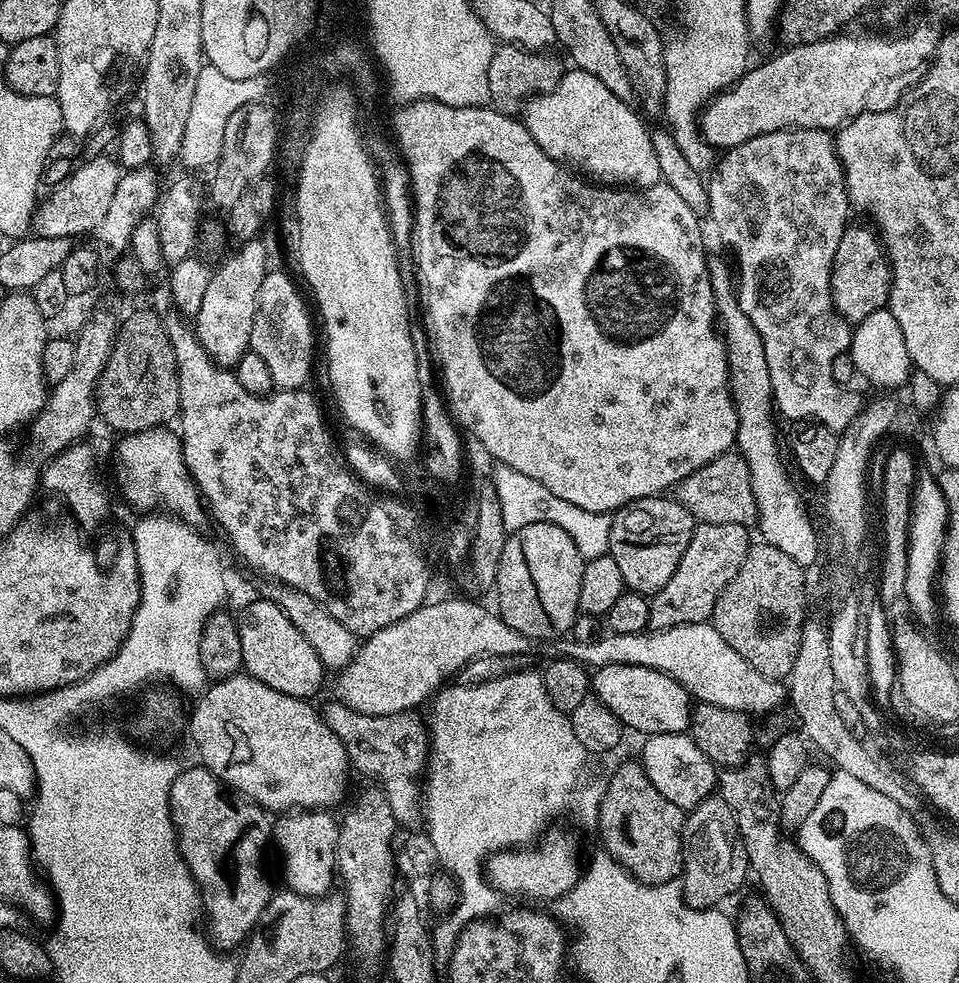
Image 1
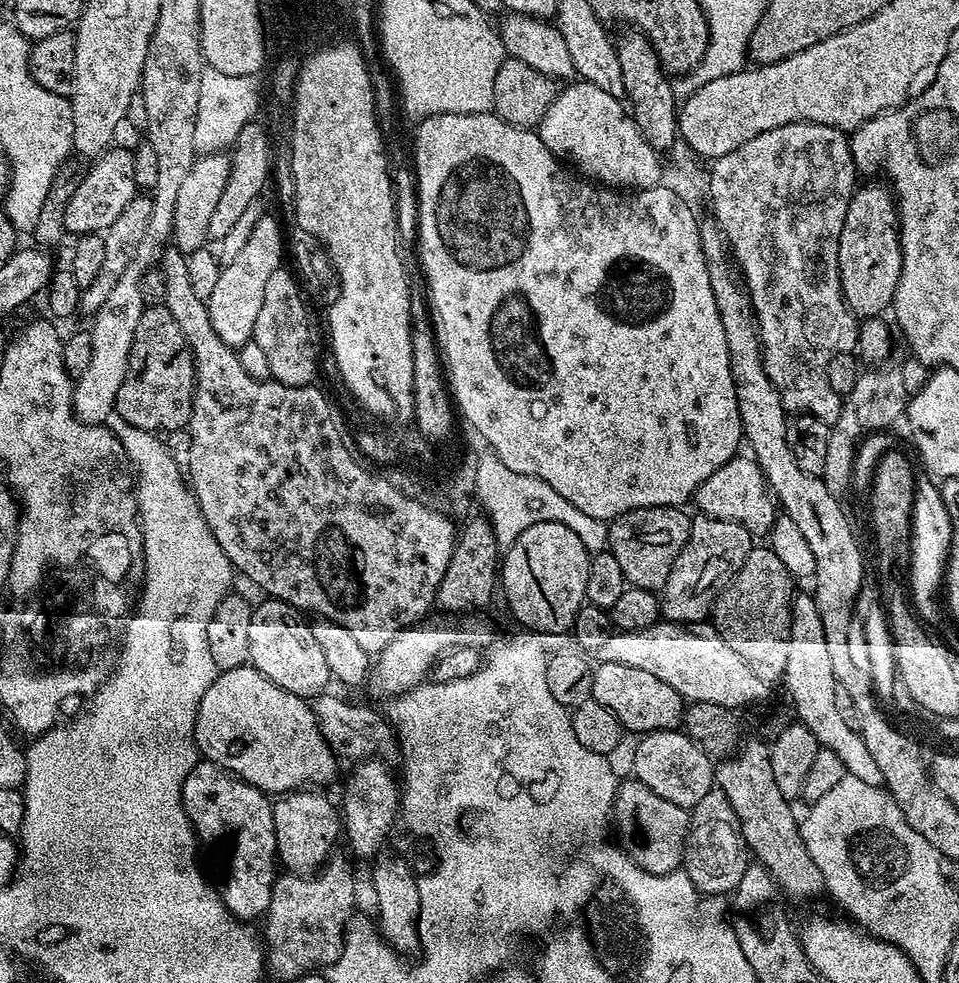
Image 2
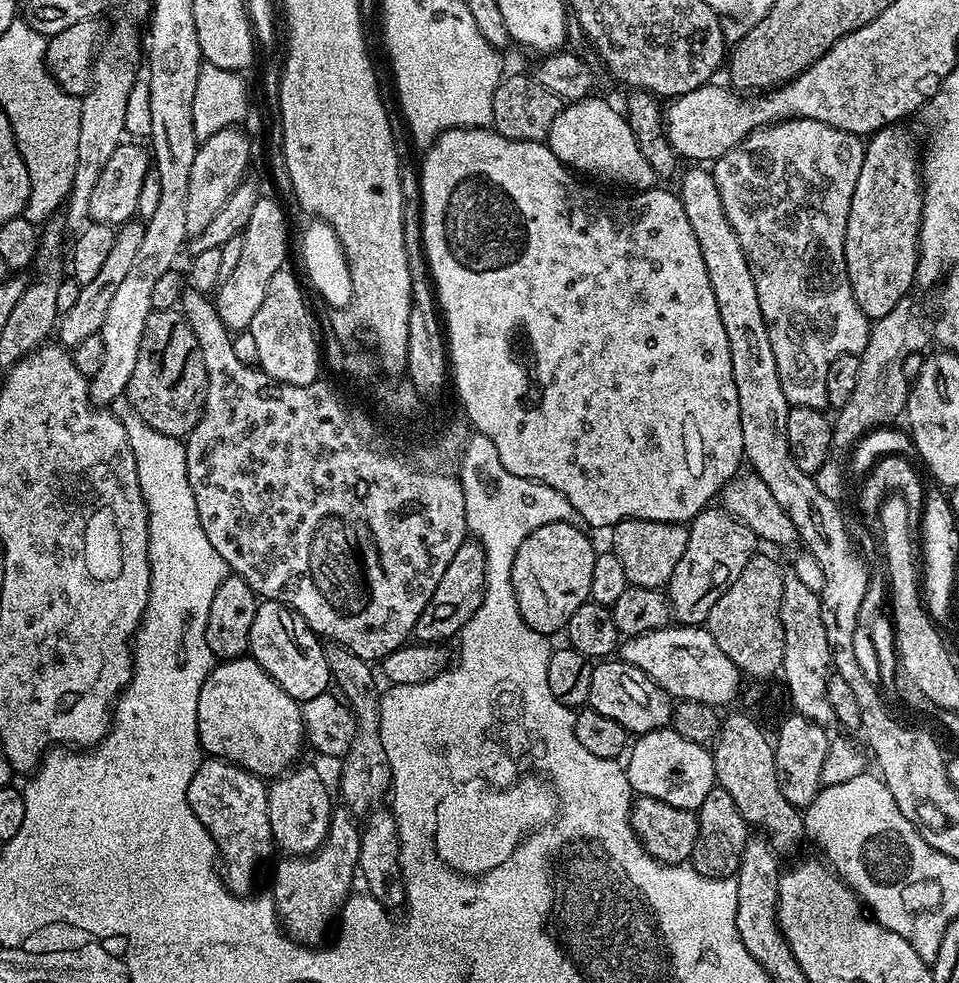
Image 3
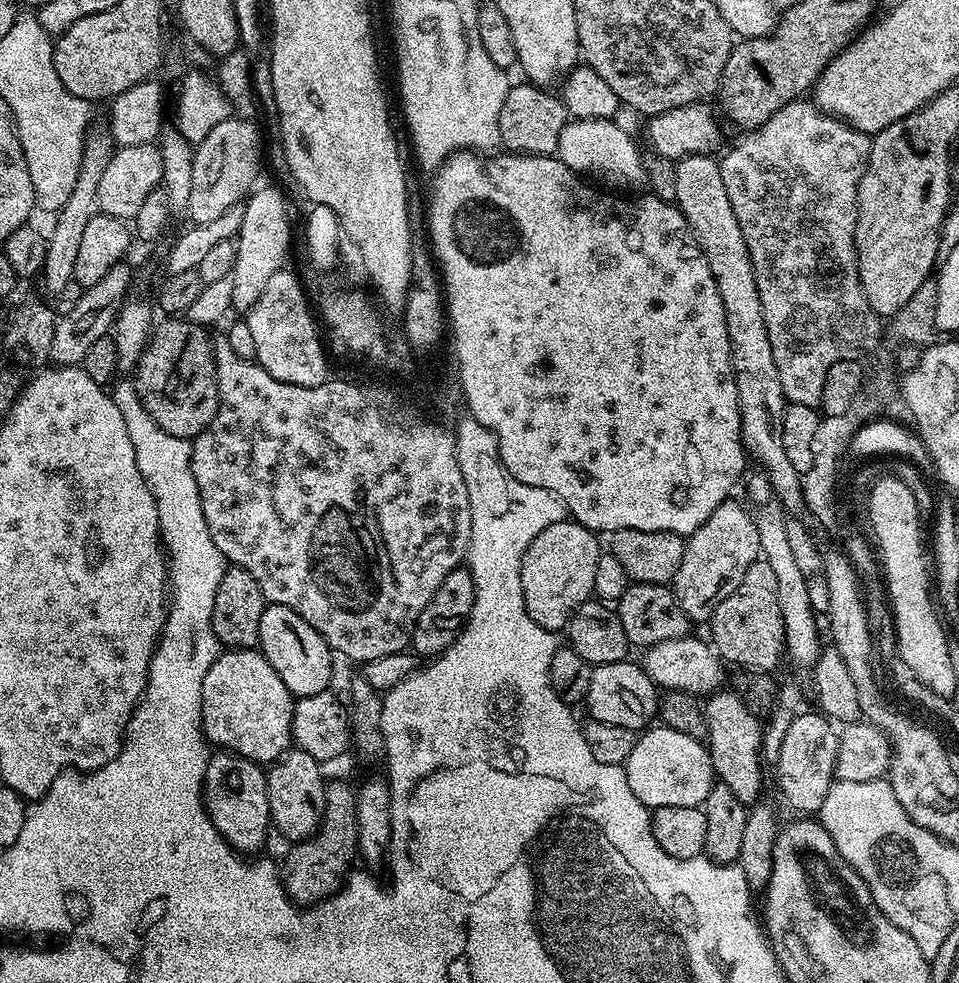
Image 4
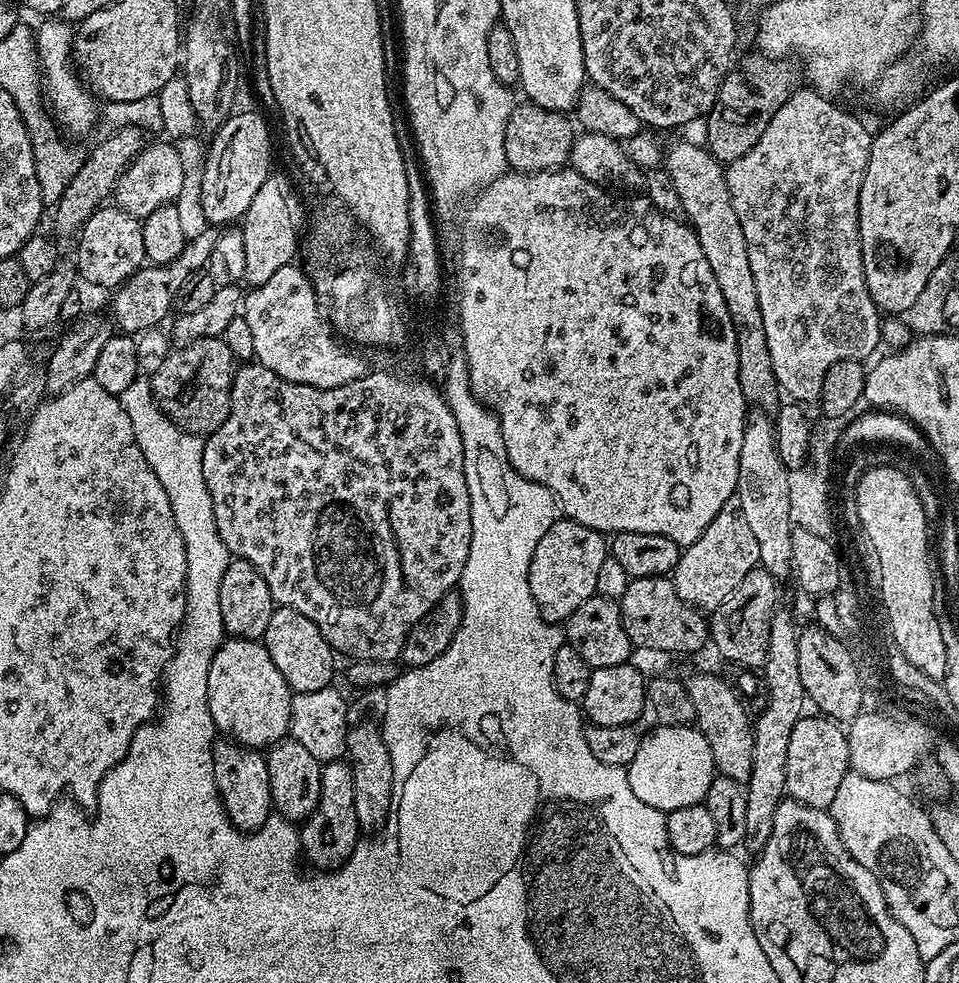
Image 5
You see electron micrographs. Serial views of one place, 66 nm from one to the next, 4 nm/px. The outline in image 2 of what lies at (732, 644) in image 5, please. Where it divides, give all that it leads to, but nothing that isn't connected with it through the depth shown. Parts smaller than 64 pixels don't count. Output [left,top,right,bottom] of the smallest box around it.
[710,547,794,686]

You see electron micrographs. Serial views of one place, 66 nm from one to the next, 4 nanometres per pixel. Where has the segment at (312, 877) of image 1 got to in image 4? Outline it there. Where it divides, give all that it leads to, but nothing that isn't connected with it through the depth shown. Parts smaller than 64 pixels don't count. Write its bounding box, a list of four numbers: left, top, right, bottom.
[267,747,326,842]

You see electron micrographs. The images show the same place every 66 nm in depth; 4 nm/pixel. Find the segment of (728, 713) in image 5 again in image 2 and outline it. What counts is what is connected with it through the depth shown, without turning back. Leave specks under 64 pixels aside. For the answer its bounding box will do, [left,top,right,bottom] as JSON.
[714,738,825,900]

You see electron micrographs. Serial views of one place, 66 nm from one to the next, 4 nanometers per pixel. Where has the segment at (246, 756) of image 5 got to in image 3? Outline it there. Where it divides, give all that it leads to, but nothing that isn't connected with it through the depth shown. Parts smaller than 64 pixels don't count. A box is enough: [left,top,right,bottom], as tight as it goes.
[188,758,274,896]

